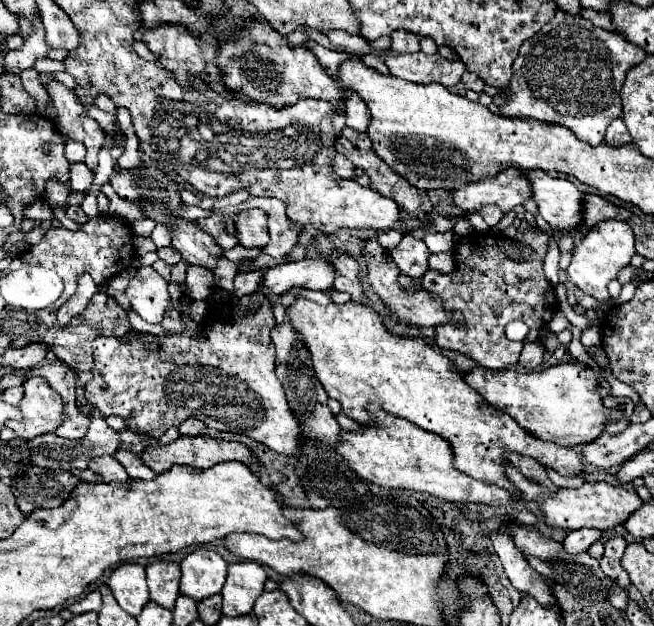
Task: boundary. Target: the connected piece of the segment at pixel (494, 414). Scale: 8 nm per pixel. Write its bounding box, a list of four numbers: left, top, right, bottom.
[287,298,585,488]

